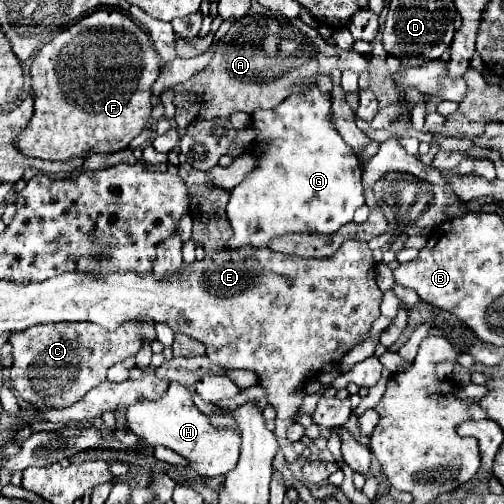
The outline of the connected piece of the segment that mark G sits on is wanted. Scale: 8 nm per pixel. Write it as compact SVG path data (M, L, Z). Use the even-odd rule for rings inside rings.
M310 85L304 93L292 93L276 109L254 111L250 117L250 127L256 131L252 155L256 157L258 167L254 167L252 173L230 191L226 213L234 235L228 241L228 247L264 247L272 237L292 231L336 233L342 225L350 223L354 211L364 205L364 189L360 183L362 167L354 149L334 129L330 93L322 93L316 85Z

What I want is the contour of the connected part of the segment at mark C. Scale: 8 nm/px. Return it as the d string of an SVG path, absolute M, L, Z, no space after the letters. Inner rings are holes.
M136 321L122 323L116 331L106 331L90 323L58 323L36 325L28 331L10 335L14 363L10 367L12 387L20 399L34 407L68 407L80 401L90 389L106 379L106 371L136 355L142 347Z

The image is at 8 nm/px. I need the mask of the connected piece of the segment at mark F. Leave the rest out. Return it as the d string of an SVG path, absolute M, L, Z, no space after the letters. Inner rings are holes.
M100 9L92 15L76 21L66 31L58 33L50 43L46 43L34 57L30 67L32 91L34 91L34 115L16 137L16 149L28 157L40 159L70 159L88 157L94 153L114 153L126 149L134 137L142 133L152 105L152 83L160 75L160 55L152 47L150 35L140 29L126 13L116 9ZM58 73L66 73L64 79Z

